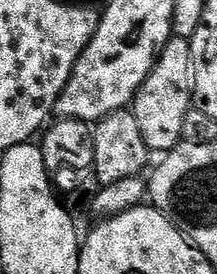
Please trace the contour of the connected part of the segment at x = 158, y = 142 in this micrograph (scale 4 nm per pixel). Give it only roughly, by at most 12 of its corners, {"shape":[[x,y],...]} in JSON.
{"shape":[[173,35],[132,103],[151,151],[183,141],[189,39]]}

